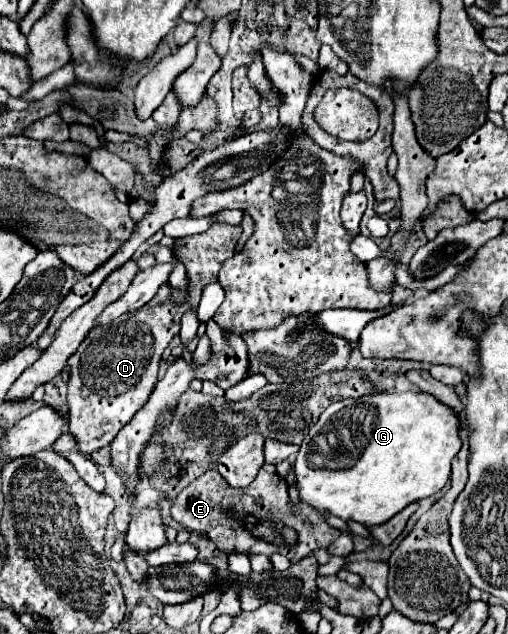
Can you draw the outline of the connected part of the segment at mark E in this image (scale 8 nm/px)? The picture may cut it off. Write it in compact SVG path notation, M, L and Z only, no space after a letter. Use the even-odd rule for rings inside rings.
M209 468L175 498L171 516L185 530L209 534L223 554L283 554L291 562L299 562L317 548L327 548L341 534L337 528L331 528L321 514L315 512L315 508L307 508L307 504L301 504L297 514L291 512L287 482L279 474L267 474L265 470L259 470L257 478L241 496L233 498L231 494L233 492L221 474L215 468Z

